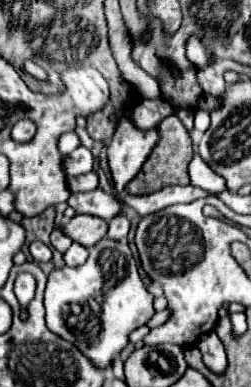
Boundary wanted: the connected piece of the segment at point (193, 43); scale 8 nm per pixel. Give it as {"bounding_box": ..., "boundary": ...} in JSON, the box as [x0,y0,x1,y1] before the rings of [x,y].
{"bounding_box":[185,36,209,68],"boundary":[[[189,36],[187,44],[185,44],[185,56],[189,62],[193,62],[197,68],[205,68],[209,66],[209,56],[205,46],[201,44],[201,40],[197,36]]]}

